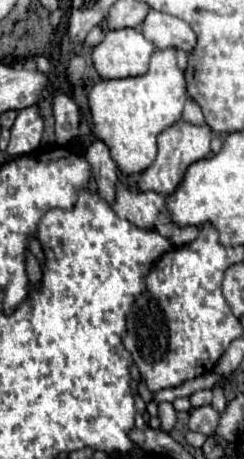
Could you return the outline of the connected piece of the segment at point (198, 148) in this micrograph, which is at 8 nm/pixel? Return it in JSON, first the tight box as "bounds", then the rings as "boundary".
{"bounds":[138,120,212,196],"boundary":[[[178,120],[168,130],[158,136],[158,156],[150,168],[146,168],[138,180],[138,192],[158,192],[162,196],[170,196],[182,184],[182,178],[190,164],[206,158],[210,154],[212,130],[208,126],[192,126],[184,120]]]}

